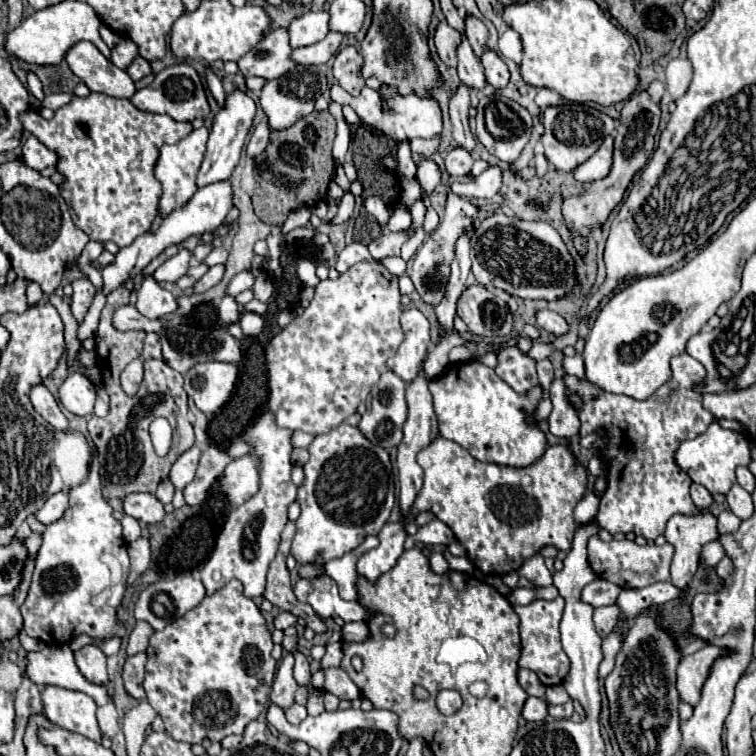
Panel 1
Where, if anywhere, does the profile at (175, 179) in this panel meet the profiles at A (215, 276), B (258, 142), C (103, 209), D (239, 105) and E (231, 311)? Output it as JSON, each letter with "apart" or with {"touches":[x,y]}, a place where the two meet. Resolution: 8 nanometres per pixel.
{"A":"apart","B":"apart","C":{"touches":[156,164]},"D":{"touches":[201,160]},"E":"apart"}

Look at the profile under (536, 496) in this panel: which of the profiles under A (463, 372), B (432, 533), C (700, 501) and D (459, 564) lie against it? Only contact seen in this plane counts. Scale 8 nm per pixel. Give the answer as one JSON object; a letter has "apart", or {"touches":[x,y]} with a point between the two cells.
{"A":{"touches":[491,462]},"B":{"touches":[446,525]},"C":"apart","D":{"touches":[470,563]}}

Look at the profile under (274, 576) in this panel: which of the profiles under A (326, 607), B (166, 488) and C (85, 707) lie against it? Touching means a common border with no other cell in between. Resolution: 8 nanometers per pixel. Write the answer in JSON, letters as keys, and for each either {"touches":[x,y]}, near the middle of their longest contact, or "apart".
{"A":{"touches":[305,602]},"B":"apart","C":"apart"}

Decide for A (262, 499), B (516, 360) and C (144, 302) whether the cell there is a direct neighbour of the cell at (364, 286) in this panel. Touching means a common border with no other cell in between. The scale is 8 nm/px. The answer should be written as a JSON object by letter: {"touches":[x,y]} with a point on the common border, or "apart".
{"A":{"touches":[276,422]},"B":"apart","C":"apart"}

